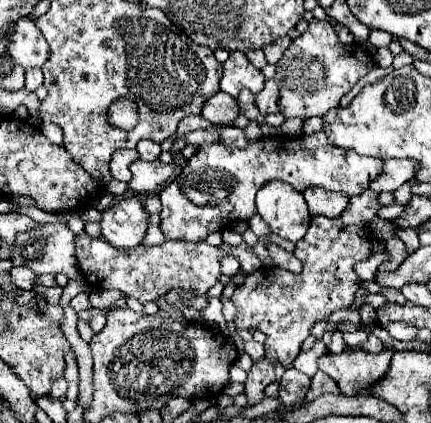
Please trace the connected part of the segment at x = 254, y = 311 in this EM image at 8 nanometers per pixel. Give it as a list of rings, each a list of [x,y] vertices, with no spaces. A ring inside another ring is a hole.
[[[354,208],[356,214],[342,214],[340,218],[330,219],[326,216],[314,216],[312,217],[312,224],[306,232],[306,236],[296,242],[296,258],[300,258],[304,262],[304,268],[300,274],[292,274],[292,272],[285,272],[284,270],[277,270],[276,267],[268,268],[268,266],[262,266],[260,270],[254,270],[252,274],[248,274],[242,282],[242,286],[238,286],[232,294],[232,300],[238,308],[238,314],[236,314],[236,328],[238,330],[248,330],[248,328],[254,328],[254,330],[260,330],[266,334],[266,342],[264,342],[264,348],[266,348],[266,358],[262,362],[254,362],[252,370],[248,372],[248,380],[246,380],[246,396],[248,396],[248,404],[258,404],[262,398],[264,398],[264,388],[276,380],[274,376],[274,370],[272,370],[272,364],[274,362],[282,362],[286,368],[292,368],[292,362],[294,358],[298,356],[300,352],[300,346],[302,342],[308,338],[312,326],[330,316],[334,310],[338,308],[348,308],[354,300],[354,294],[356,290],[360,288],[360,278],[358,274],[354,272],[354,264],[366,260],[368,256],[372,256],[372,246],[370,246],[370,238],[360,238],[360,232],[364,232],[366,228],[370,228],[370,222],[378,216],[378,214],[358,214],[360,210]]]

